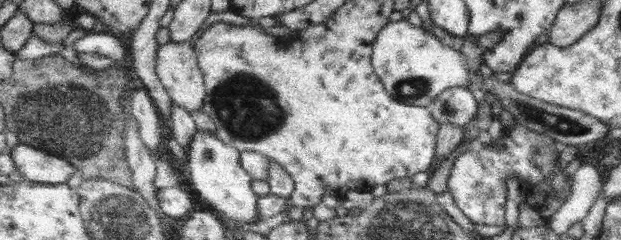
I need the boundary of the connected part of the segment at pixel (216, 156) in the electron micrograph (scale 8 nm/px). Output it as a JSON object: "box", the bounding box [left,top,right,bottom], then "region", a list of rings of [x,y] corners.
{"box":[186,130,261,224],"region":[[[199,130],[189,144],[186,186],[203,198],[206,207],[216,214],[223,213],[238,224],[252,224],[261,220],[257,207],[260,196],[253,190],[253,176],[241,163],[241,153],[240,149],[226,144],[215,133]]]}

